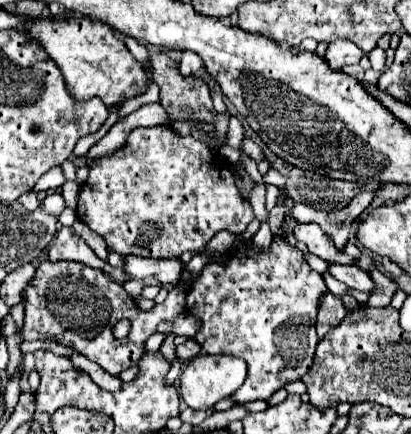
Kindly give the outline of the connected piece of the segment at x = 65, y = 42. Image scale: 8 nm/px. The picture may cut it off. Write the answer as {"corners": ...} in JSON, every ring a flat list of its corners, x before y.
{"corners":[[37,16,29,20,27,34,37,38,45,52,55,60,61,74,65,76,67,88,73,98,89,100,99,96,105,106,121,104,133,96,139,96,147,90,149,76,143,72,141,64,131,56,127,46,115,38,113,28,103,22,89,18,53,18,53,16]]}

